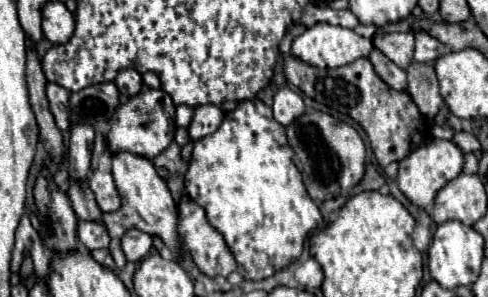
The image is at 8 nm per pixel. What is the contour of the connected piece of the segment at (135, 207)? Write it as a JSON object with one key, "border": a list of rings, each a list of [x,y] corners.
{"border":[[[131,152],[111,154],[111,164],[113,164],[111,172],[113,172],[113,178],[115,178],[115,184],[117,184],[117,190],[119,190],[119,196],[121,196],[123,204],[117,212],[103,214],[102,220],[105,222],[107,230],[109,230],[109,236],[111,236],[109,250],[113,254],[115,266],[119,270],[123,268],[123,256],[121,256],[119,240],[131,228],[143,230],[147,234],[157,234],[165,242],[165,246],[171,248],[173,254],[177,254],[177,248],[181,246],[179,236],[177,236],[177,208],[175,208],[175,202],[169,194],[169,188],[167,188],[165,180],[155,170],[155,164],[149,158],[137,156],[137,154],[131,154]]]}

